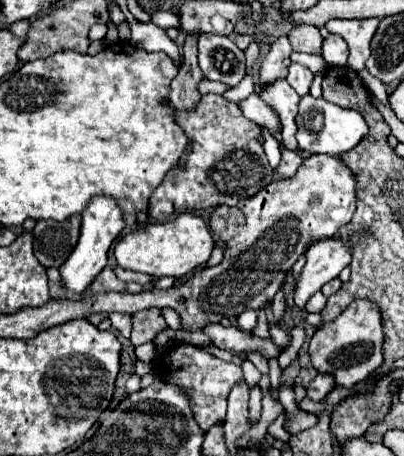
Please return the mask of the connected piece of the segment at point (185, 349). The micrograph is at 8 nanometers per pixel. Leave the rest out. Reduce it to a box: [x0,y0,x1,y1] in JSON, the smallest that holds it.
[151,343,243,433]

